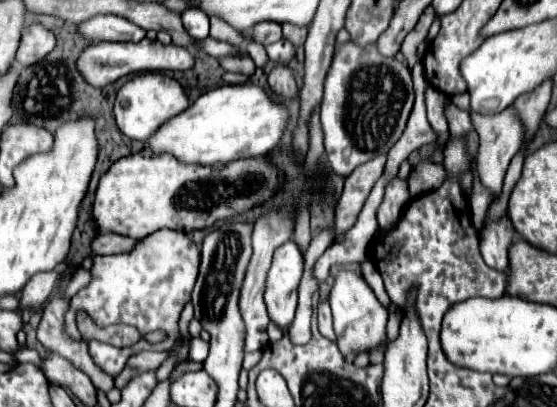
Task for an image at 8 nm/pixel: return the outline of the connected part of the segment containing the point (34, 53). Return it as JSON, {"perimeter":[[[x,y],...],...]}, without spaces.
{"perimeter":[[[32,24],[22,34],[20,48],[16,52],[16,62],[20,66],[32,66],[32,64],[44,60],[54,48],[56,48],[54,34],[50,30],[46,30],[42,24]]]}

